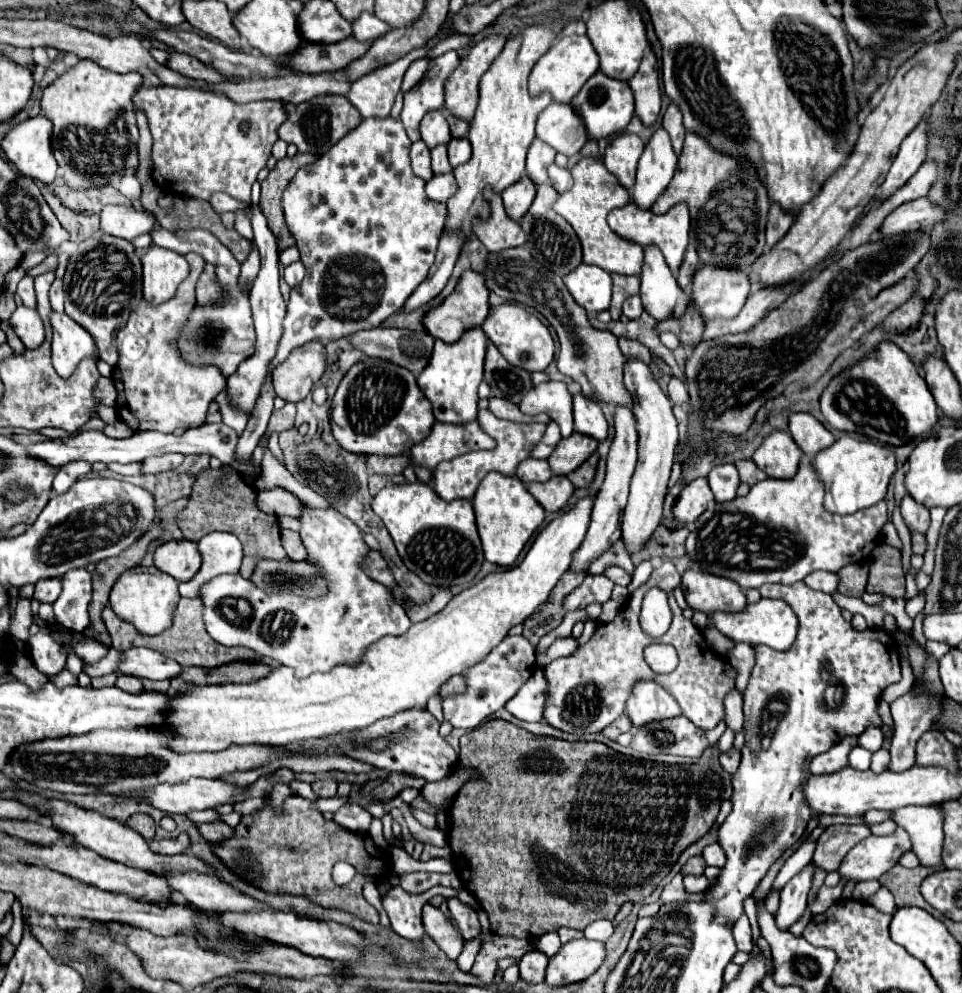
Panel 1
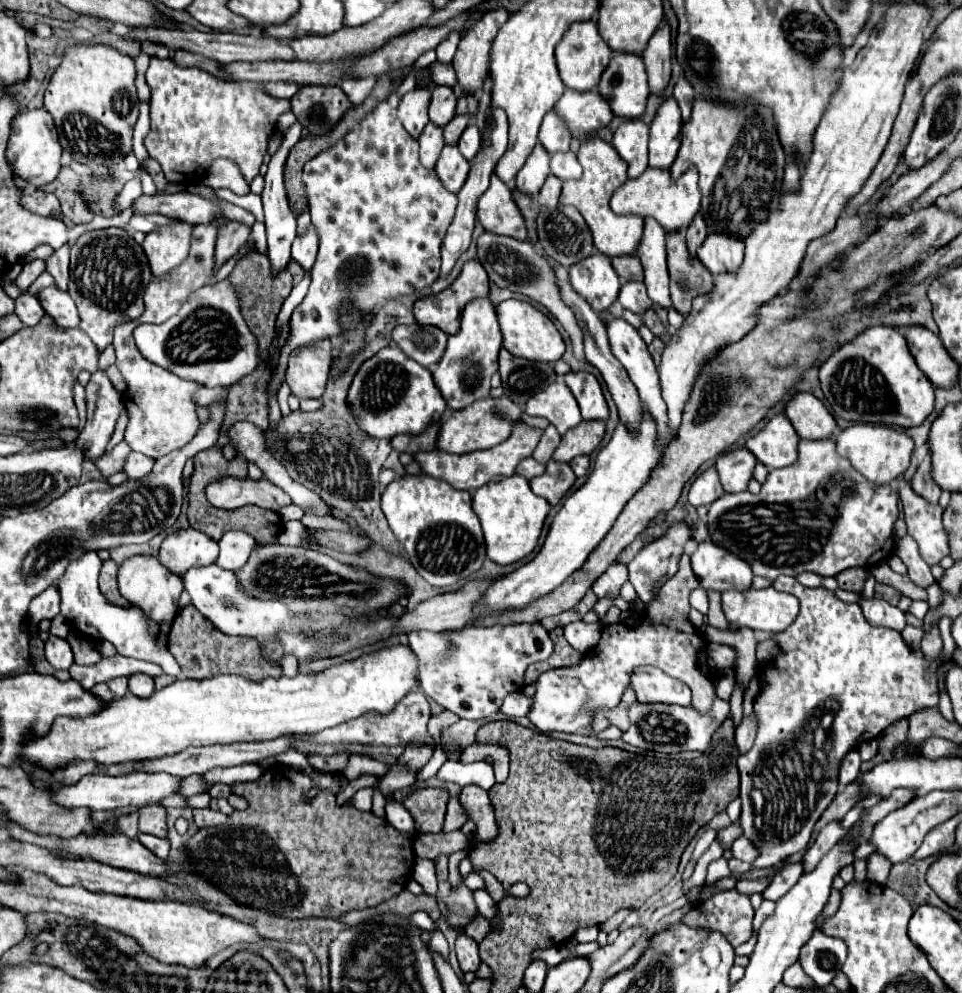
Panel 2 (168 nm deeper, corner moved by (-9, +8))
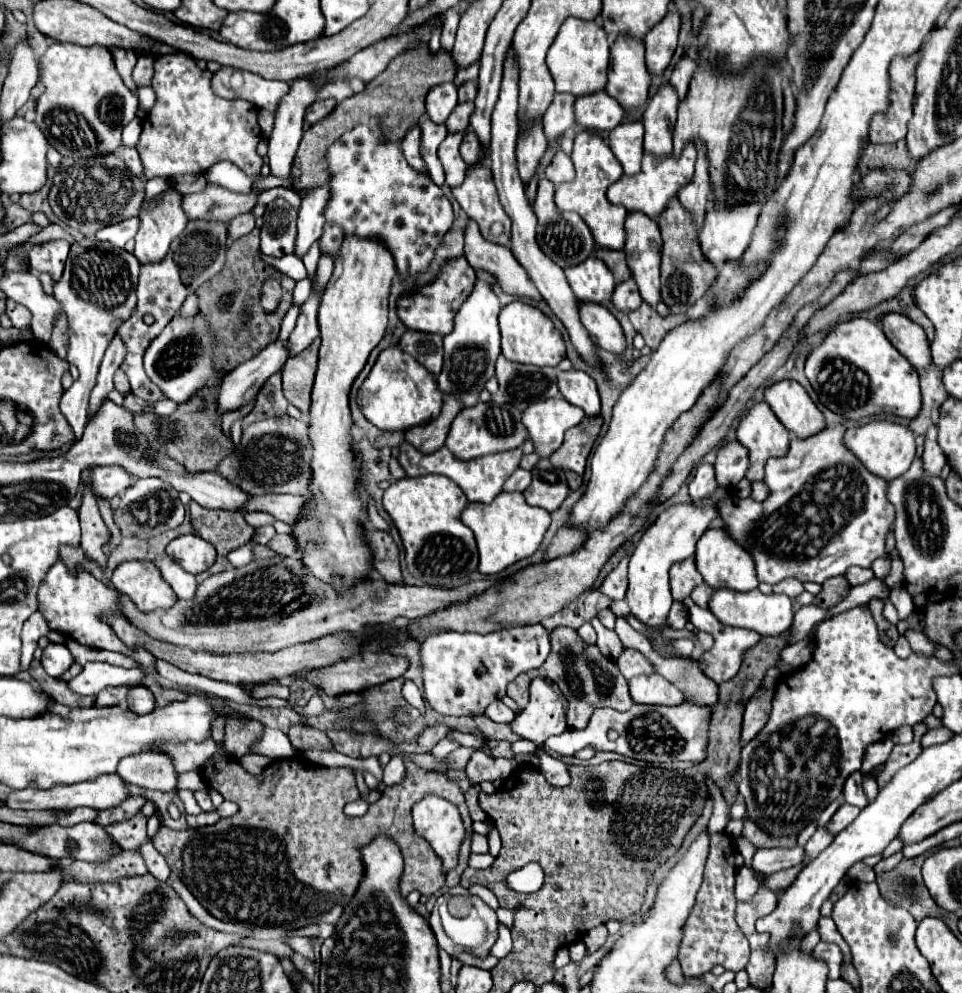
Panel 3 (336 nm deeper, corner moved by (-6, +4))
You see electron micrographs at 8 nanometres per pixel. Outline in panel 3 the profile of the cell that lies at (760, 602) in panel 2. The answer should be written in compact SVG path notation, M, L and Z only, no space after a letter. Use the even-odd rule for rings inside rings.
M758 589L754 591L748 591L748 593L738 593L738 591L716 591L708 603L710 611L718 617L718 621L722 621L724 625L732 625L732 627L746 627L746 629L752 629L760 635L770 635L770 637L776 637L776 635L782 635L790 629L792 625L792 617L794 617L794 611L792 611L792 601L790 597L786 595L778 595L778 593L770 593L770 595L764 595L760 593Z

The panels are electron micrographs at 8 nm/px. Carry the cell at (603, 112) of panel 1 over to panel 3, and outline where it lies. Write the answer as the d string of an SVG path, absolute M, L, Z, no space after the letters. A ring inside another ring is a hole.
M616 37L610 47L610 69L606 93L626 111L648 101L650 75L644 65L644 43L632 37Z

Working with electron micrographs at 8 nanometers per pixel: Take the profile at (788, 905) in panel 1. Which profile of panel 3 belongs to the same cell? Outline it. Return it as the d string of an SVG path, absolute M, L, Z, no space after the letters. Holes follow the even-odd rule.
M848 803L842 805L842 807L832 815L832 819L828 821L828 825L826 825L828 833L830 833L830 835L838 835L842 829L846 829L846 827L858 817L858 813L860 813L858 807L848 805Z

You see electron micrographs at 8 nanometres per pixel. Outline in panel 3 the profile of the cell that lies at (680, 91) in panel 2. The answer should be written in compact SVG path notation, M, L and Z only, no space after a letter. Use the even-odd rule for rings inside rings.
M682 57L678 61L678 65L674 67L674 71L672 71L670 85L676 89L680 101L686 99L686 95L688 95L688 89L690 89L690 81L692 81L694 71L696 71L696 61L692 61L688 57Z

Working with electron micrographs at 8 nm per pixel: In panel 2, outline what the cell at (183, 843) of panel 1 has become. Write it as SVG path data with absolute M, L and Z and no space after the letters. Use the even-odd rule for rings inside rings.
M139 833L137 839L145 847L149 847L149 851L153 851L159 859L167 859L167 855L169 855L169 841L167 839L159 839L155 835L145 835L145 833Z

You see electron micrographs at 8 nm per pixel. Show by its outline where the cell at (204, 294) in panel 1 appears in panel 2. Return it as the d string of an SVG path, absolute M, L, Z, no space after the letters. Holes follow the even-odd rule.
M227 221L225 225L221 225L215 247L215 261L217 261L215 269L219 269L229 257L233 257L239 249L243 249L249 237L251 237L251 227L247 227L245 223Z

